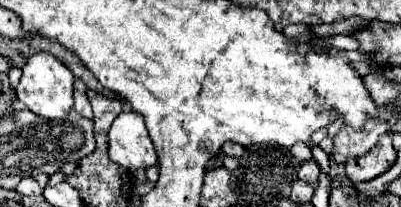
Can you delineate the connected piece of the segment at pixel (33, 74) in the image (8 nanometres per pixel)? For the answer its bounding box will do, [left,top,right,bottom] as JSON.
[16,53,76,119]

